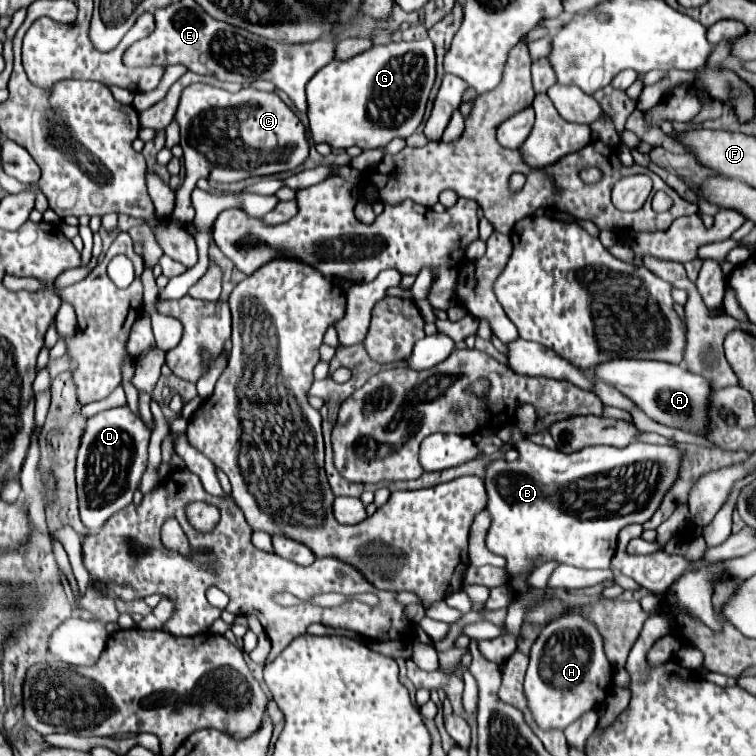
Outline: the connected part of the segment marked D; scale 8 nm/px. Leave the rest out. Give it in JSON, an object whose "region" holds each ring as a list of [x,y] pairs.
{"region":[[[129,407],[101,411],[87,421],[77,455],[77,493],[81,521],[89,533],[99,531],[105,519],[133,501],[133,491],[139,487],[147,467],[149,435],[151,429]]]}

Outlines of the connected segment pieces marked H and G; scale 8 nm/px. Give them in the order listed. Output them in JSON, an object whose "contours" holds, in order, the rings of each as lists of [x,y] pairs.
{"contours":[[[[561,617],[539,633],[529,653],[525,695],[535,721],[543,729],[563,729],[603,703],[611,689],[613,667],[605,659],[599,631],[583,617]]],[[[431,39],[377,45],[347,61],[333,61],[307,83],[311,137],[315,143],[329,143],[333,149],[351,145],[377,149],[395,137],[409,137],[423,121],[433,81],[435,51]]]]}

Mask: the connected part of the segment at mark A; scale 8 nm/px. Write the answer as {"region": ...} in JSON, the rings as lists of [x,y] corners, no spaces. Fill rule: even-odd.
{"region":[[[611,359],[591,367],[591,371],[595,377],[621,391],[643,413],[647,413],[651,419],[663,425],[693,433],[705,433],[709,427],[707,409],[705,409],[709,395],[709,381],[703,379],[701,375],[693,375],[683,365],[645,361],[645,359]]]}

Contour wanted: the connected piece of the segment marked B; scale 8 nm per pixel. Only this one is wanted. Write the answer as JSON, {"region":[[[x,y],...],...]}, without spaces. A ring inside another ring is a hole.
{"region":[[[523,437],[523,447],[519,449],[519,459],[517,461],[505,461],[505,459],[497,459],[497,461],[491,461],[485,465],[485,491],[487,491],[487,511],[491,515],[491,539],[487,539],[487,547],[505,557],[507,559],[507,571],[509,573],[521,573],[521,571],[527,571],[533,567],[533,563],[541,565],[541,563],[547,563],[547,561],[559,561],[559,563],[565,563],[565,565],[573,565],[577,569],[609,569],[611,565],[611,559],[615,555],[615,549],[617,549],[617,533],[629,525],[629,523],[645,523],[651,519],[651,515],[655,513],[655,509],[659,507],[665,491],[671,489],[673,481],[677,479],[677,473],[679,473],[679,451],[665,445],[647,445],[647,443],[629,443],[627,447],[623,449],[617,449],[617,447],[585,447],[583,451],[577,451],[577,453],[561,453],[561,451],[551,451],[547,447],[541,447],[541,445],[535,445],[531,443],[529,439]]]}

